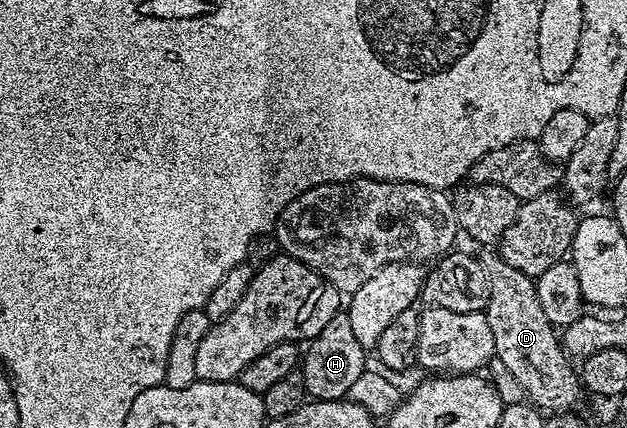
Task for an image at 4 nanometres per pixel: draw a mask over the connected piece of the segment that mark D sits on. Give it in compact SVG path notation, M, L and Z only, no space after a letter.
M496 255L487 258L486 268L492 283L486 316L490 323L490 335L494 335L495 360L500 361L502 367L514 375L514 379L518 379L525 396L537 409L567 410L582 394L581 378L575 368L572 370L568 366L570 361L561 338L542 312L535 280L510 267L510 263Z

